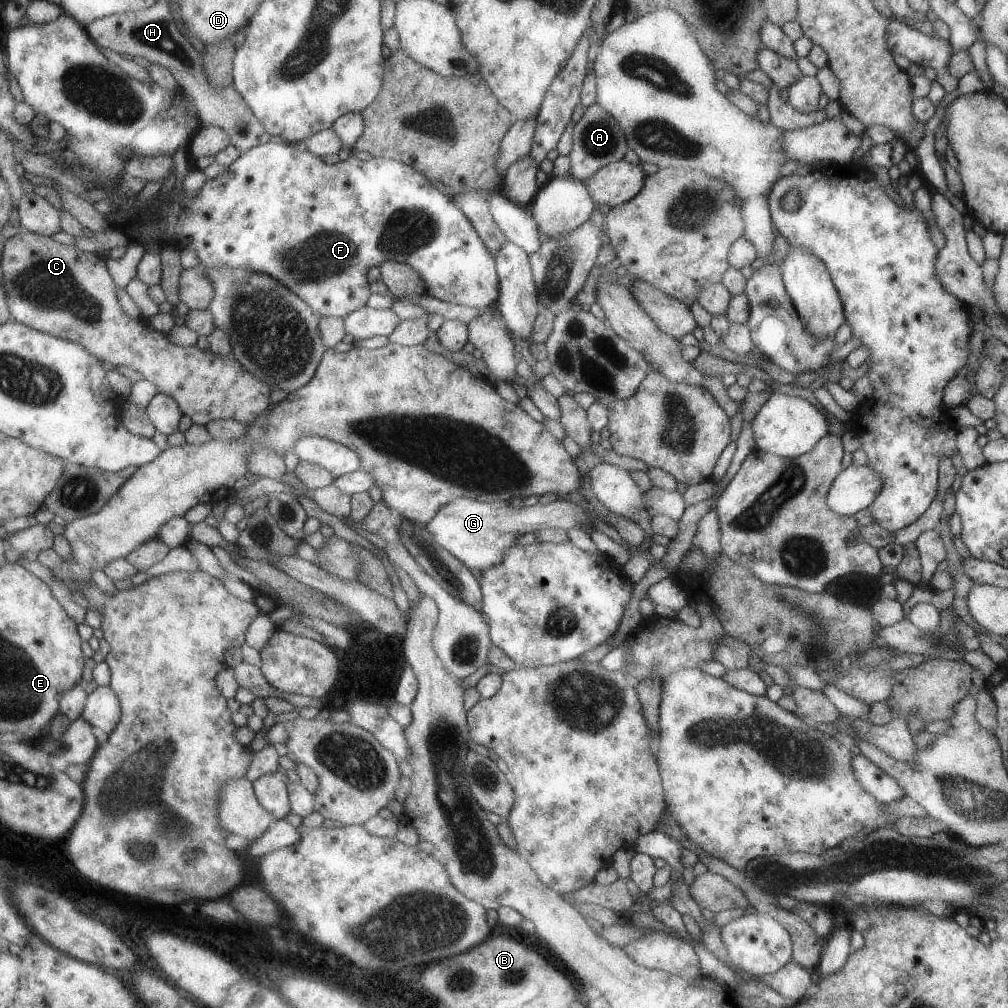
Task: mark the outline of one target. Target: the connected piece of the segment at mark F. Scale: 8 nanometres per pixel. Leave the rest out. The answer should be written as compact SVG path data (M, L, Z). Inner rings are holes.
M266 143L254 147L243 155L227 171L216 177L208 178L203 189L197 196L188 195L184 189L175 194L174 204L169 206L170 213L166 224L162 226L162 236L166 236L169 243L174 245L194 245L194 251L198 254L201 263L208 267L218 267L220 264L234 267L235 269L251 269L256 273L272 275L280 282L298 293L314 310L322 313L322 316L342 317L356 312L359 308L365 307L370 300L371 290L369 283L370 268L378 267L388 261L404 263L411 266L423 278L427 286L427 294L430 297L446 301L450 304L484 308L495 306L499 297L499 274L495 265L495 256L486 248L480 235L468 217L454 199L432 184L421 172L414 170L410 165L402 161L386 157L372 157L372 160L361 161L353 153L344 161L329 165L323 161L323 157L314 154L312 151L300 150L295 143Z

